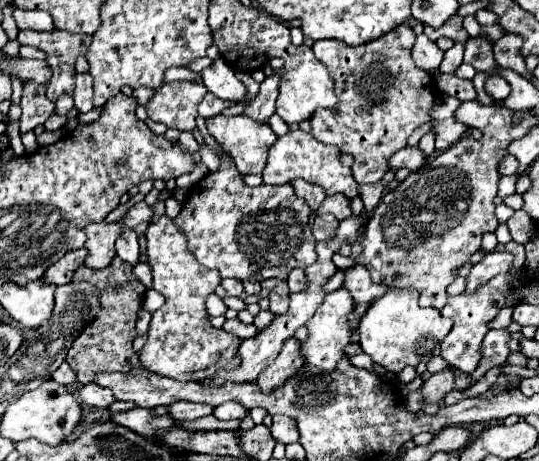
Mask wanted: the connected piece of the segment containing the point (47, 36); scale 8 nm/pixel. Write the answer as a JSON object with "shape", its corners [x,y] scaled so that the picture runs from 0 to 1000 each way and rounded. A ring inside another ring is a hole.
{"shape":[[[39,65],[32,78],[35,95],[50,95],[87,113],[87,139],[95,148],[95,169],[80,182],[87,213],[98,221],[117,204],[135,208],[139,195],[139,130],[165,108],[165,74],[128,74],[117,65],[98,69],[61,69]]]}

